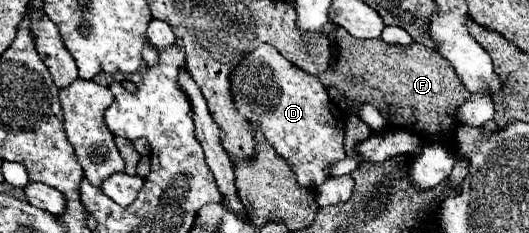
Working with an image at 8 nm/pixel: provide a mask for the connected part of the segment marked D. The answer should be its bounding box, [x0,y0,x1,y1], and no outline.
[232,44,346,186]

